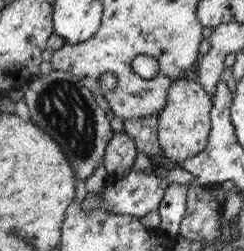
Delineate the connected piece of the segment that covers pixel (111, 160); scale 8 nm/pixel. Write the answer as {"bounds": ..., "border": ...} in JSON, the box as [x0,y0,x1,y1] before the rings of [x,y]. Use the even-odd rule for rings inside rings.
{"bounds":[103,131,136,178],"border":[[[124,131],[111,132],[103,154],[103,166],[107,174],[118,178],[126,176],[132,168],[136,146]]]}

